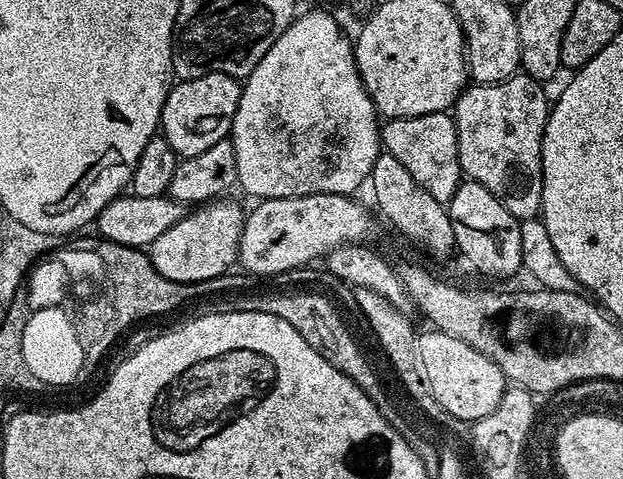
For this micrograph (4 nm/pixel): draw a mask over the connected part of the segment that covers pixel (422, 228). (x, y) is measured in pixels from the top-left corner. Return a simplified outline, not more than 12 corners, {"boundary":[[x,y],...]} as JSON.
{"boundary":[[387,153],[373,166],[379,215],[411,242],[454,254],[448,206]]}

